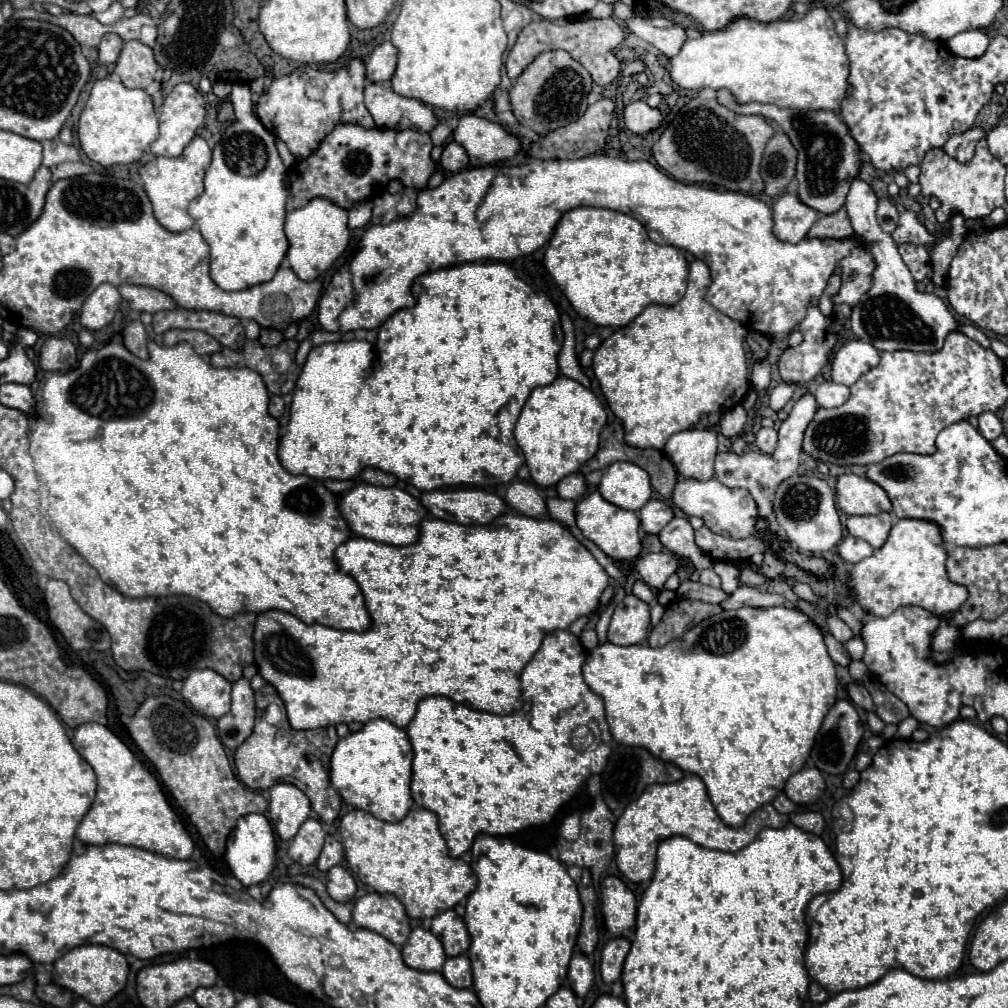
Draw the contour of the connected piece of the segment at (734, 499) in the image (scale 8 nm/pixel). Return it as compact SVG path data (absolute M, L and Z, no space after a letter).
M716 478L712 480L678 480L672 492L672 504L680 508L688 516L698 516L704 520L704 524L722 536L732 536L732 538L744 538L750 536L756 528L756 502L744 488L728 488L720 484Z

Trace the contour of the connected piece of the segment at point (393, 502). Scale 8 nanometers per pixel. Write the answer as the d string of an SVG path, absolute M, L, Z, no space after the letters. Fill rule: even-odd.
M358 482L354 488L346 490L342 494L342 498L338 498L338 510L356 536L384 542L390 546L414 544L418 540L420 522L430 516L428 510L416 498L412 498L408 492L404 492L396 486L382 488L382 486L372 486L366 482Z

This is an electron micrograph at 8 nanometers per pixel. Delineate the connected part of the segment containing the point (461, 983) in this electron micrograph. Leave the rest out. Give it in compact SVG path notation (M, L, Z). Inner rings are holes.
M466 954L448 958L442 968L442 974L454 988L472 988L472 968Z

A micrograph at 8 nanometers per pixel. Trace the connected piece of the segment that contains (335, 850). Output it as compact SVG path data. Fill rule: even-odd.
M326 836L326 844L324 844L322 854L320 854L318 862L316 862L318 870L320 870L320 872L328 872L332 866L340 864L342 858L344 858L344 848L342 848L342 844L336 842L332 836Z

